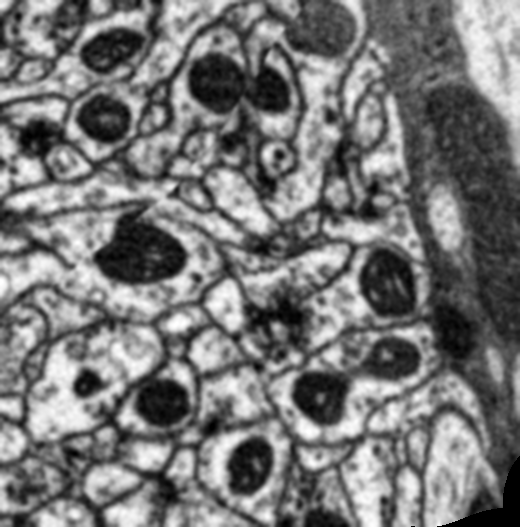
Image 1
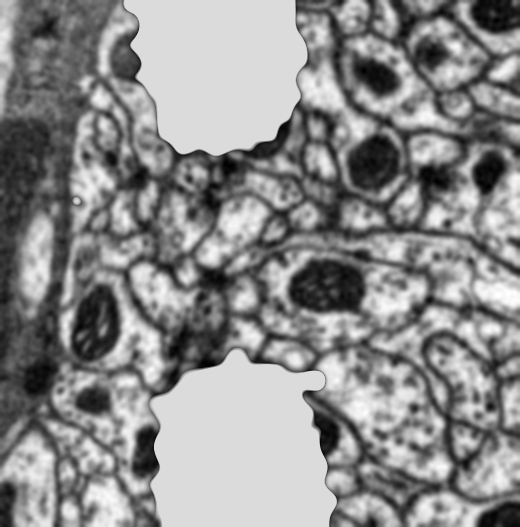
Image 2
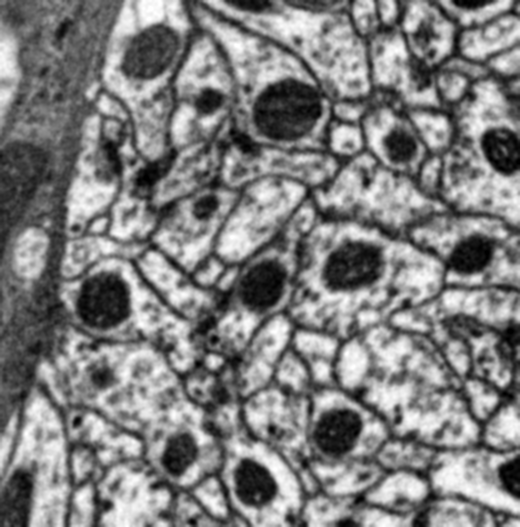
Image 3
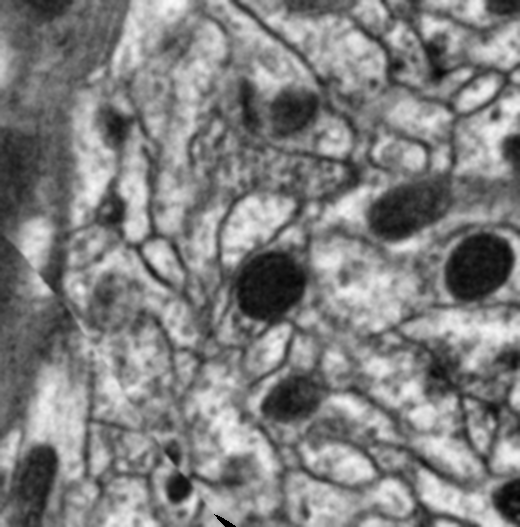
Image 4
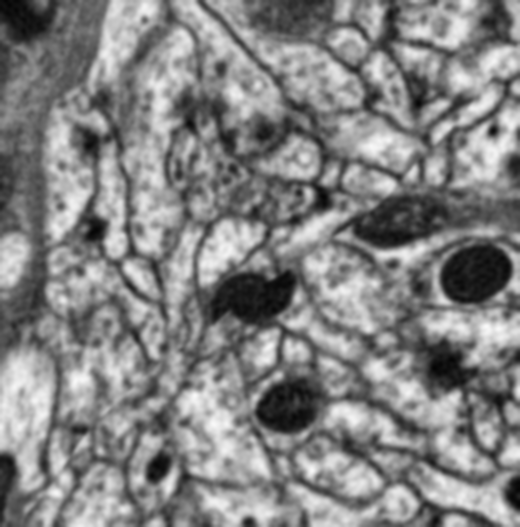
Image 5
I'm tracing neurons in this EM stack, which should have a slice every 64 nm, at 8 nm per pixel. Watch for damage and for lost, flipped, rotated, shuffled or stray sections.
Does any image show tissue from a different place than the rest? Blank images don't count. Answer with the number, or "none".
none

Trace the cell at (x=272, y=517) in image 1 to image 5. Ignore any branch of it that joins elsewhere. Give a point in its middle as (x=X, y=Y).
(x=210, y=421)

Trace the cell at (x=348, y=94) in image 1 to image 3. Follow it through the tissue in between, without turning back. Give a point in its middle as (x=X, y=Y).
(x=131, y=219)

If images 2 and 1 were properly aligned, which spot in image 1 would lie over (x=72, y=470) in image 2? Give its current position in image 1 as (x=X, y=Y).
(x=412, y=434)

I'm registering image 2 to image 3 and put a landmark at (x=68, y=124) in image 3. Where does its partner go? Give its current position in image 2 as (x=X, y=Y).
(x=58, y=110)

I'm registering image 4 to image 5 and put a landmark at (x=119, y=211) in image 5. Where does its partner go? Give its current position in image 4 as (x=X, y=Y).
(x=141, y=191)

